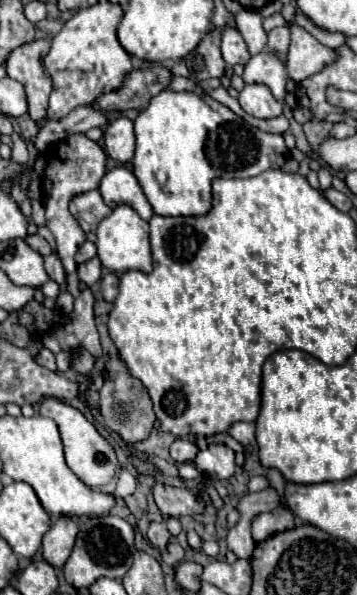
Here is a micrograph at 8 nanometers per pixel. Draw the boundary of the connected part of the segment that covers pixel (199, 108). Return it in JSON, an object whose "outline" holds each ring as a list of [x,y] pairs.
{"outline":[[[161,90],[151,98],[145,110],[135,118],[137,150],[133,158],[133,172],[159,216],[201,216],[211,210],[211,180],[221,178],[251,178],[269,168],[281,168],[289,158],[289,150],[281,134],[263,132],[241,116],[231,112],[209,94]]]}

